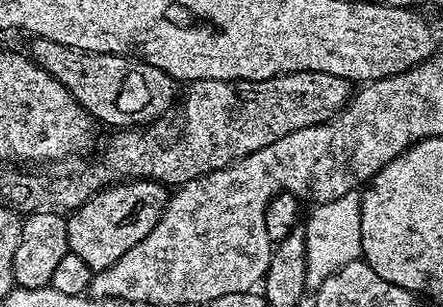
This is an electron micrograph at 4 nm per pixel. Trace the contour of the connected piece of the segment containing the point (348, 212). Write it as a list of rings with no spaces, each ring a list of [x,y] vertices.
[[[359,191],[345,193],[337,201],[312,206],[311,216],[305,219],[307,236],[307,285],[318,289],[337,269],[349,265],[363,254],[361,245],[361,195]]]

